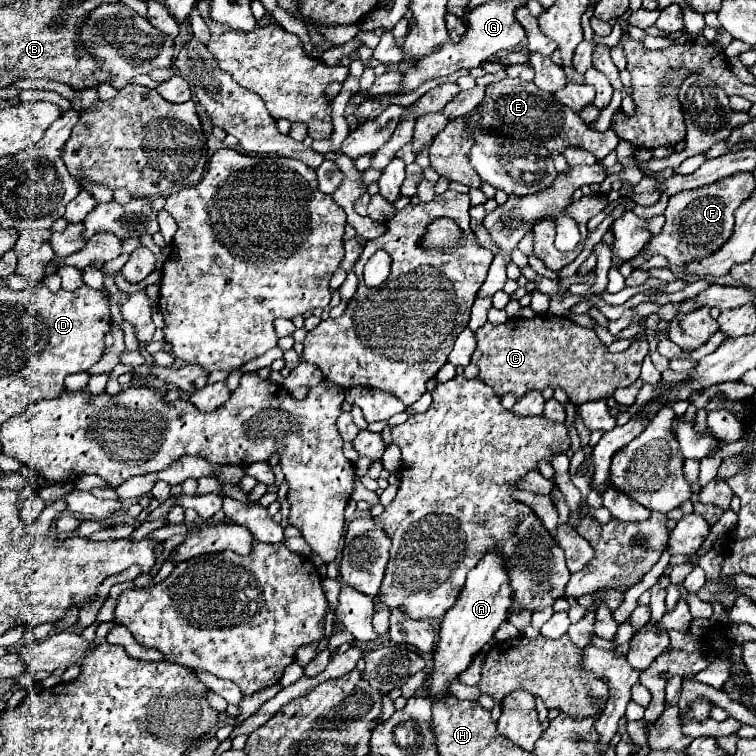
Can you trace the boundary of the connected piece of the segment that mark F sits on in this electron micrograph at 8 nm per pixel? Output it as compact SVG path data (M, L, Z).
M739 172L729 178L723 178L719 182L701 186L697 190L685 190L669 198L667 210L665 210L665 226L663 230L647 244L647 250L643 252L643 258L633 258L631 264L637 268L645 264L647 258L653 254L661 254L669 260L673 266L685 266L691 260L705 258L719 250L733 232L733 212L753 194L755 190L755 178L751 172Z

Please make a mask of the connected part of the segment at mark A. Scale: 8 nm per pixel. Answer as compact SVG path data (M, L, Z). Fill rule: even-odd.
M487 552L479 560L479 564L467 574L467 582L465 582L457 602L443 616L439 644L433 654L435 666L431 672L431 686L429 686L431 698L449 694L449 690L447 690L449 682L455 680L461 672L465 672L469 668L469 664L473 662L475 654L493 638L493 634L499 630L499 626L507 620L511 604L513 604L513 590L509 584L505 560L501 558L499 552Z

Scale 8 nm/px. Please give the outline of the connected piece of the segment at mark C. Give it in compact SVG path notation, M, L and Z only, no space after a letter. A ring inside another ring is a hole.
M535 316L533 320L513 318L501 326L487 322L477 330L477 350L471 358L479 366L479 378L493 386L499 396L513 392L517 398L529 390L563 388L569 400L579 406L589 400L607 400L615 390L631 386L639 374L643 358L649 354L647 340L631 344L625 352L613 354L597 338L593 328L579 326L563 316Z

